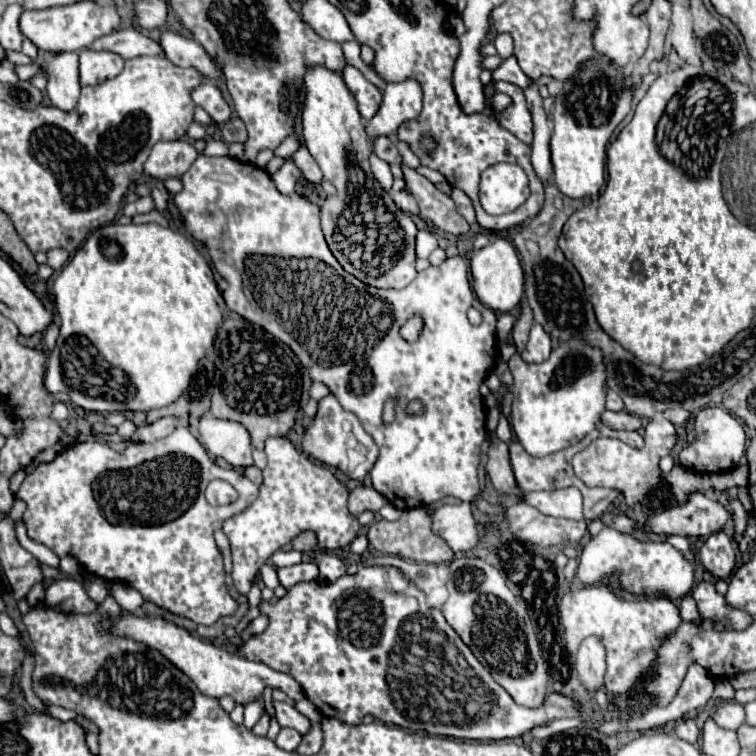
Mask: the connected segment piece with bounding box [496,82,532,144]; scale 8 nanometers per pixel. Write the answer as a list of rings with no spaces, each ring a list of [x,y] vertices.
[[[496,82],[496,90],[498,92],[506,92],[508,96],[512,96],[514,104],[508,106],[500,116],[498,122],[510,130],[518,140],[530,144],[532,142],[532,116],[526,108],[526,98],[522,88],[510,84],[510,82]]]

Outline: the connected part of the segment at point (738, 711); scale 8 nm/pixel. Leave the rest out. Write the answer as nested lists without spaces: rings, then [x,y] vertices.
[[[724,702],[720,704],[712,718],[716,720],[716,724],[720,728],[728,728],[728,730],[738,730],[742,724],[744,724],[744,706],[738,704],[738,702]]]

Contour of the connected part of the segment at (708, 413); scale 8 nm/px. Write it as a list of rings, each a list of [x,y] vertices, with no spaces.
[[[704,408],[694,418],[694,440],[680,450],[678,462],[688,470],[694,468],[696,472],[722,472],[736,468],[744,452],[746,452],[746,434],[740,422],[722,408]]]

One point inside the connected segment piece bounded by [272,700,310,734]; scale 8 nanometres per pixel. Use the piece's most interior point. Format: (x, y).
(287, 715)

